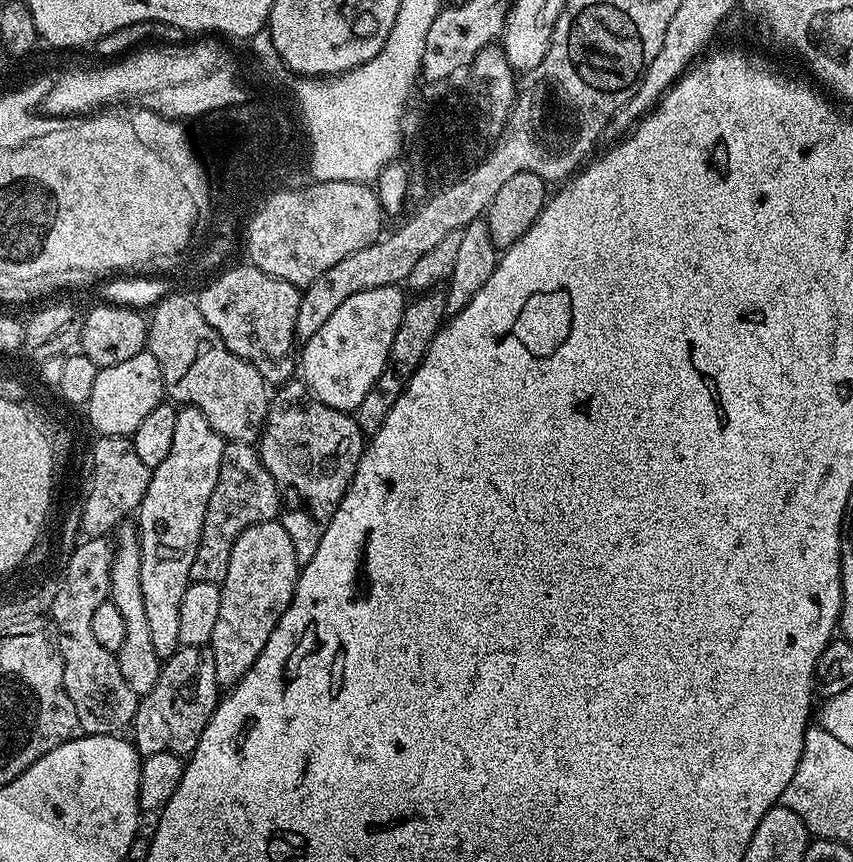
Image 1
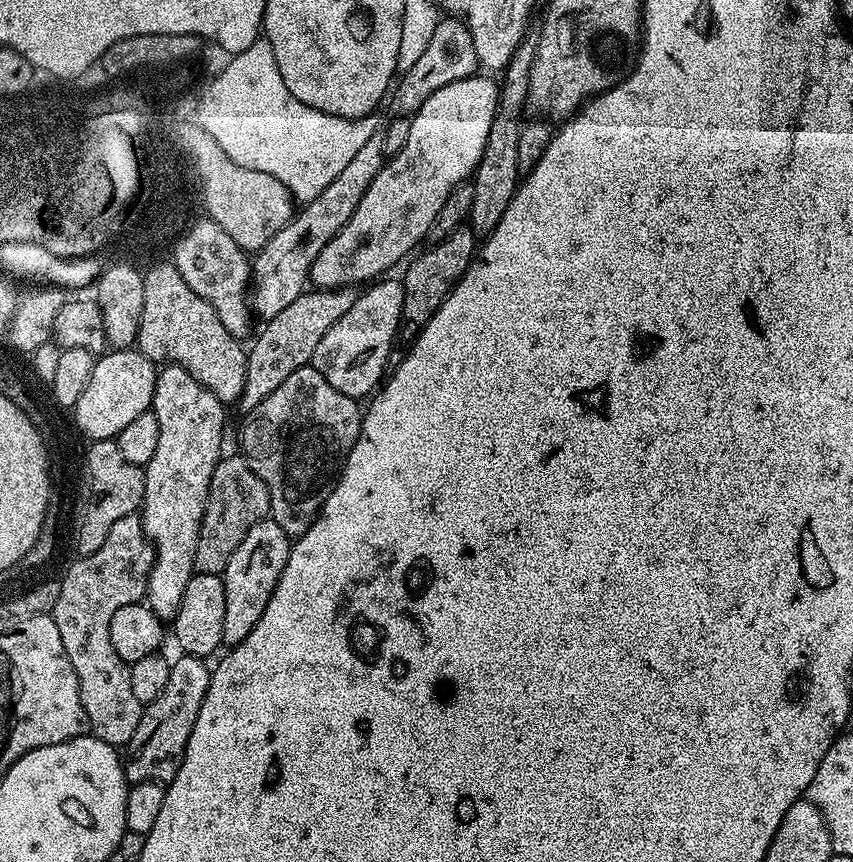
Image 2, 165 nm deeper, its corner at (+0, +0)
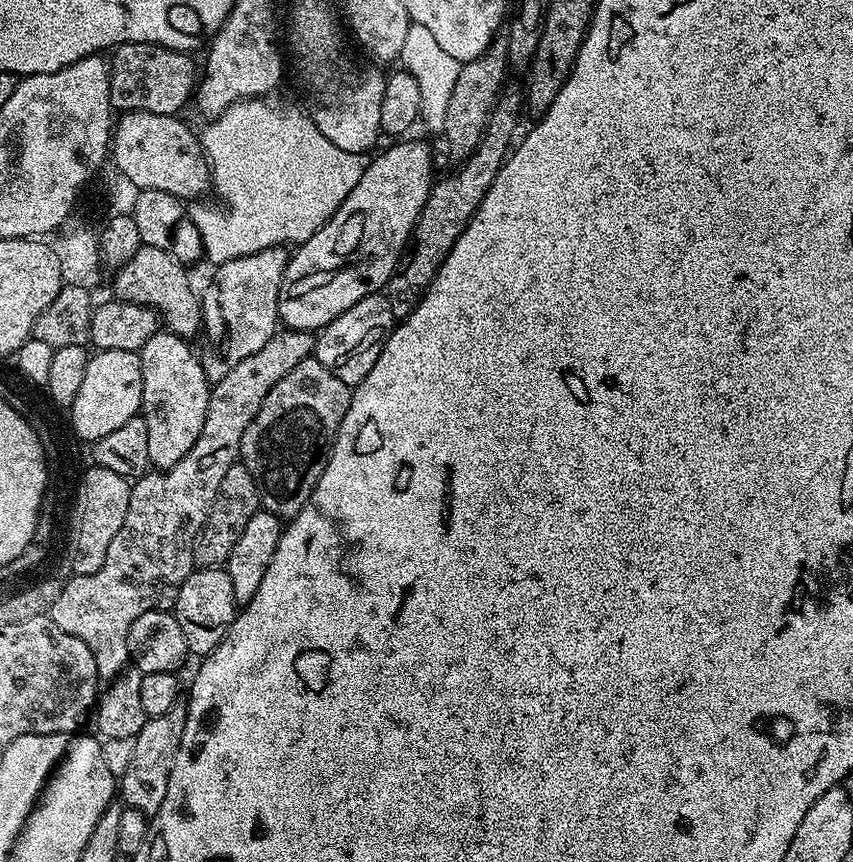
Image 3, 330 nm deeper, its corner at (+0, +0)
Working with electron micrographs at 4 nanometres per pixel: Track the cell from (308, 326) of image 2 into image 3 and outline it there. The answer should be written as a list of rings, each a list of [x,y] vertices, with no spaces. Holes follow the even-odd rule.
[[[278,330],[262,350],[238,362],[226,378],[215,381],[198,442],[174,466],[149,470],[132,484],[130,510],[126,510],[126,519],[110,542],[102,567],[94,574],[72,576],[61,583],[61,593],[51,610],[52,621],[58,630],[82,638],[90,646],[90,654],[94,654],[96,678],[102,685],[96,702],[95,731],[105,741],[131,741],[146,719],[140,689],[142,673],[134,667],[128,653],[128,631],[134,626],[134,618],[147,612],[175,609],[178,590],[182,590],[182,582],[194,571],[192,547],[196,535],[204,528],[226,470],[240,460],[246,426],[262,410],[266,394],[298,362],[309,359],[315,346],[316,336],[311,332]]]

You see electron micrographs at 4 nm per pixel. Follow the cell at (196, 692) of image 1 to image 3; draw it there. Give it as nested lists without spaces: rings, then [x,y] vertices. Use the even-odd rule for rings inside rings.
[[[178,702],[170,706],[166,714],[147,717],[142,730],[138,730],[131,741],[132,753],[128,756],[128,765],[118,776],[118,796],[127,807],[138,810],[143,816],[151,818],[166,798],[170,770],[174,770],[174,758],[178,758],[178,746],[182,746],[182,730],[186,730],[187,713],[187,703]]]

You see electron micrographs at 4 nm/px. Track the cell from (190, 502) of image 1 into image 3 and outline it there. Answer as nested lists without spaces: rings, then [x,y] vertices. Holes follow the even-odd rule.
[[[161,330],[156,332],[154,338],[150,338],[150,342],[146,342],[146,346],[142,346],[139,350],[142,362],[140,411],[146,422],[146,435],[150,450],[148,463],[156,470],[169,468],[174,466],[174,462],[179,462],[186,454],[186,450],[190,450],[190,446],[194,446],[194,442],[198,442],[198,434],[202,434],[202,422],[206,422],[206,410],[212,389],[197,349],[191,348],[188,344],[191,343],[185,337],[175,336],[170,331]]]

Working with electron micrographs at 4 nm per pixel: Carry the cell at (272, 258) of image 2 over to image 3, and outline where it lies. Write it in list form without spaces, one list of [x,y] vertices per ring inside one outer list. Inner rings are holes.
[[[287,247],[267,248],[215,265],[212,281],[200,296],[200,319],[205,344],[198,355],[209,381],[226,378],[238,362],[262,350],[278,331],[278,294],[290,252]]]

